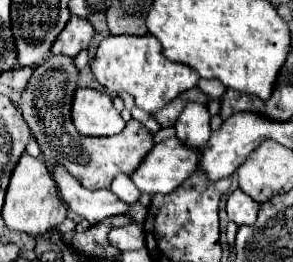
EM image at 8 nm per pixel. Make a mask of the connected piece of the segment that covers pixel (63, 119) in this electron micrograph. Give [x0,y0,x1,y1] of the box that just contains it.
[17,55,153,189]

